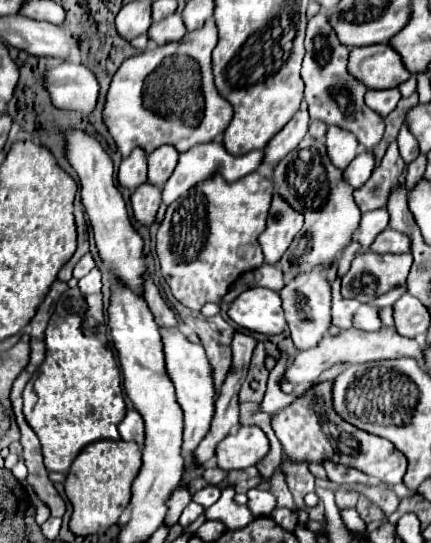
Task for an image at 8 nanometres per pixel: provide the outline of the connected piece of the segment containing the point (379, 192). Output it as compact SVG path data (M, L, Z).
M391 142L385 156L383 156L381 166L375 168L371 178L359 190L355 190L355 194L353 194L359 210L369 212L369 210L385 206L391 188L395 186L395 182L403 174L403 168L405 168L405 164L399 156L397 142Z

